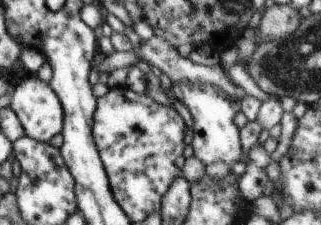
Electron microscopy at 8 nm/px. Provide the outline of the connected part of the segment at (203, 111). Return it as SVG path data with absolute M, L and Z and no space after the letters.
M189 81L172 83L171 92L174 98L185 104L194 120L191 146L196 158L206 166L219 161L231 166L242 162L240 130L233 121L240 111L240 104L235 99L226 95L217 85L193 84Z

